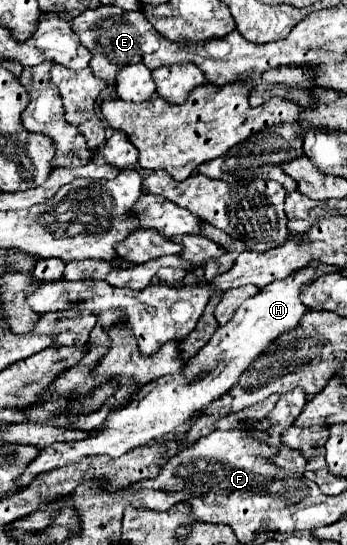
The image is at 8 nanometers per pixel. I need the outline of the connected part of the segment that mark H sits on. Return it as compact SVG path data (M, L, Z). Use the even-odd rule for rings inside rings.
M305 267L283 281L271 283L269 287L261 289L253 299L241 303L233 321L219 327L209 339L209 343L183 367L181 373L165 375L161 379L155 379L153 383L143 385L143 389L133 395L127 407L107 415L107 419L97 427L97 433L89 435L87 439L73 443L53 443L41 449L39 455L27 465L23 475L17 477L17 487L25 489L37 475L53 471L61 465L77 463L91 455L109 455L117 459L135 447L145 447L147 443L161 439L161 435L189 421L201 407L209 405L225 391L229 391L239 381L241 373L247 371L247 367L273 339L297 327L299 319L307 311L305 305L299 301L299 295L303 287L313 281L313 273L313 267Z

